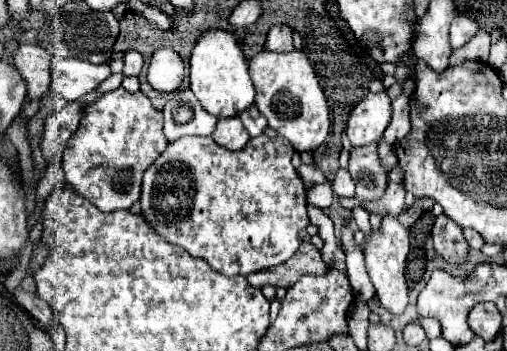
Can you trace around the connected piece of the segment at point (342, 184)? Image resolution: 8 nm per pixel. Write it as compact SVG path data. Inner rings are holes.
M339 168L331 187L333 192L340 197L353 198L355 196L355 182L347 169Z

